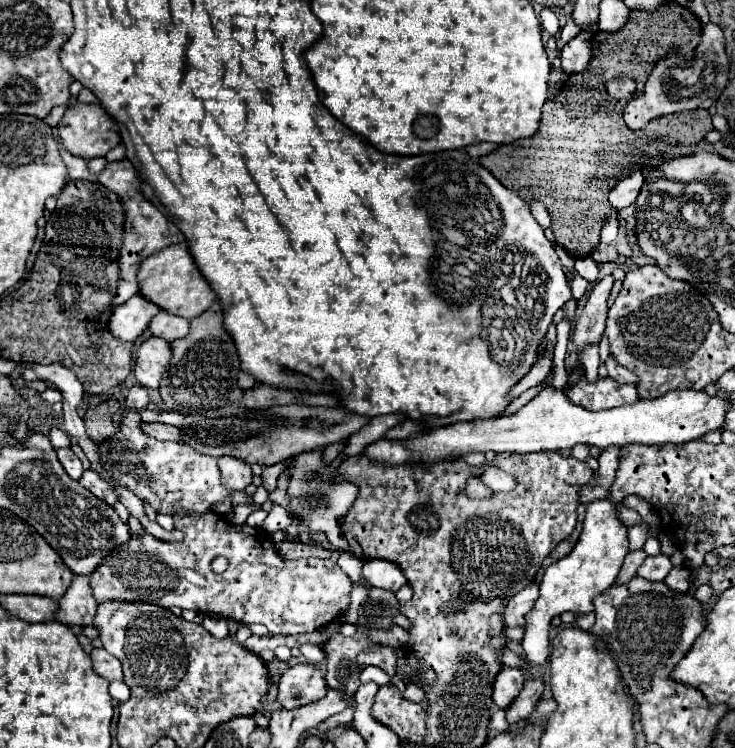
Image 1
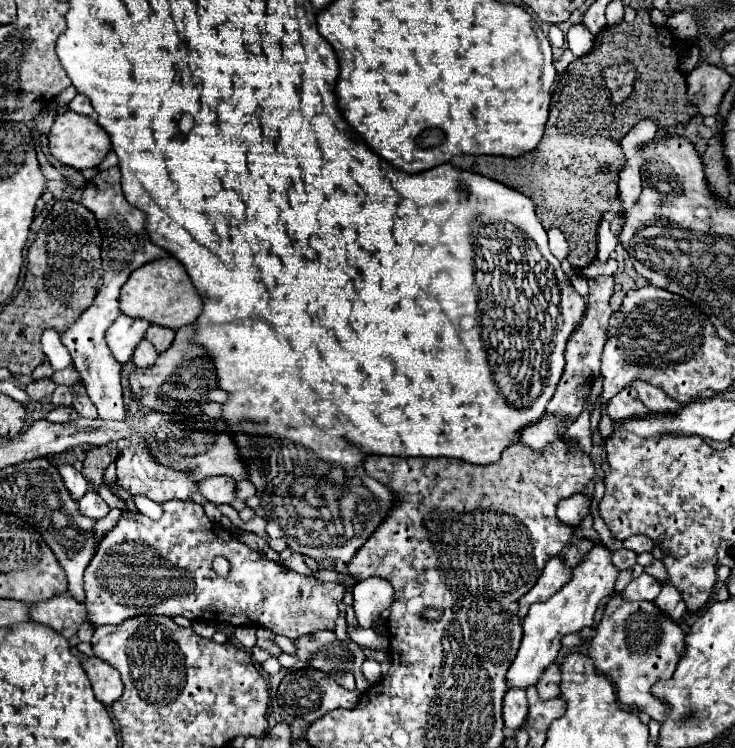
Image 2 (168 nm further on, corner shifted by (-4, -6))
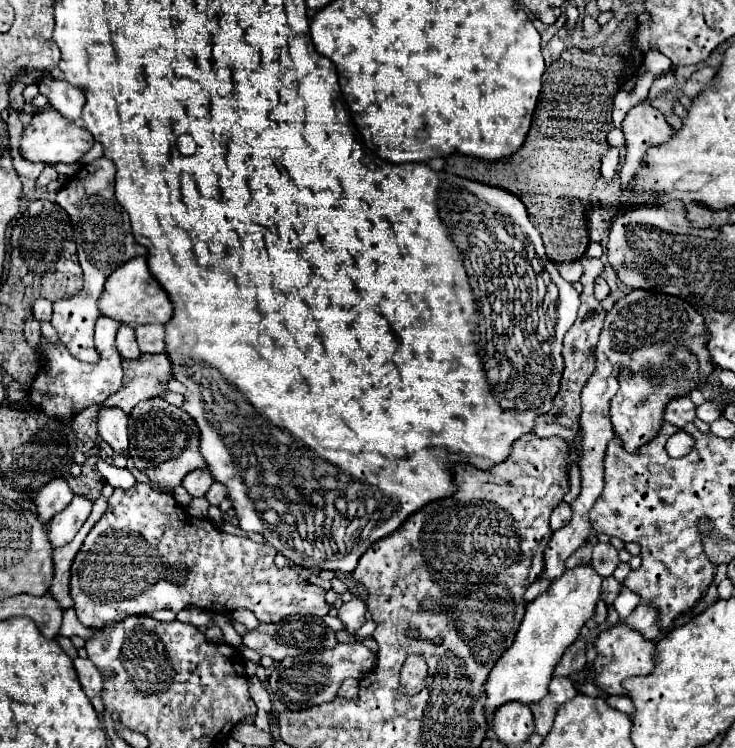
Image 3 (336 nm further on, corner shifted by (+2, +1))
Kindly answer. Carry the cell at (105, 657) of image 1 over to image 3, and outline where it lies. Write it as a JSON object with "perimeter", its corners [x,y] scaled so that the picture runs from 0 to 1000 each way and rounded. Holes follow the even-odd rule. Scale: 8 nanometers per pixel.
{"perimeter":[[[105,878],[99,884],[102,889],[102,897],[105,897],[105,905],[107,905],[107,913],[118,929],[118,934],[124,937],[127,948],[132,951],[132,956],[137,956],[143,948],[140,948],[140,937],[137,937],[137,916],[140,916],[140,902],[135,900],[135,894],[124,886],[124,881],[110,881]]]}

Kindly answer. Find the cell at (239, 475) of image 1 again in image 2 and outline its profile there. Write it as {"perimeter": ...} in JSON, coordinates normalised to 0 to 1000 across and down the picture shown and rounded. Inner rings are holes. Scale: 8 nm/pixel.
{"perimeter":[[[287,636],[271,644],[273,663],[290,674],[314,674],[322,666],[322,650],[314,636]]]}

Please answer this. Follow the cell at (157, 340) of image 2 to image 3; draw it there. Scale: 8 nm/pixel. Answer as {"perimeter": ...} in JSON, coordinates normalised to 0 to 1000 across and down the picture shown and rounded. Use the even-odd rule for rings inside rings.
{"perimeter":[[[186,434],[184,437],[184,453],[189,459],[192,472],[222,472],[224,456],[222,456],[222,434]]]}

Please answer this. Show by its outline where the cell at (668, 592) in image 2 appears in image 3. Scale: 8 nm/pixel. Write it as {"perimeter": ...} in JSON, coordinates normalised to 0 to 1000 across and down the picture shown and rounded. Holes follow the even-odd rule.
{"perimeter":[[[875,806],[859,820],[859,825],[848,828],[848,833],[853,838],[864,841],[867,846],[872,846],[880,857],[891,857],[899,846],[897,844],[897,820],[894,820],[894,814],[886,814]]]}

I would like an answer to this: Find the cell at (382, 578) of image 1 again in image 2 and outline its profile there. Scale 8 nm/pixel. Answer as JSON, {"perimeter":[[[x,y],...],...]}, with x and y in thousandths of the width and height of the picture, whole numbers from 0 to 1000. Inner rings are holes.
{"perimeter":[[[507,770],[486,778],[480,786],[480,799],[480,816],[491,840],[507,840],[507,832],[518,824],[518,818],[535,807],[535,783],[527,775]]]}

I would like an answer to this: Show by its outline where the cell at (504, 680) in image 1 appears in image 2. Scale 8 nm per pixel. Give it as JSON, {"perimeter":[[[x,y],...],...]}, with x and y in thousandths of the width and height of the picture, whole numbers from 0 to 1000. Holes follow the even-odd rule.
{"perimeter":[[[693,920],[684,933],[684,963],[687,973],[706,976],[717,960],[717,933],[709,920]]]}

